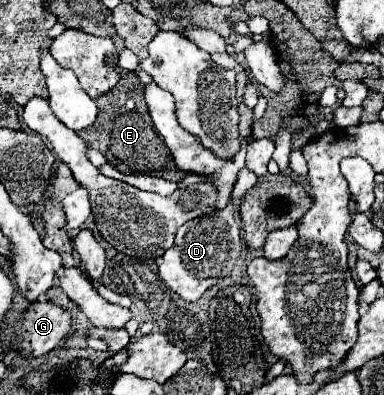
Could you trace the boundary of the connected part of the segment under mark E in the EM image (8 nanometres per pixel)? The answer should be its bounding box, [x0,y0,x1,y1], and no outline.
[79,73,187,183]

